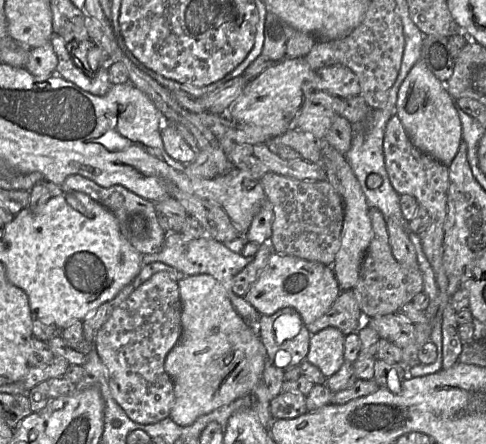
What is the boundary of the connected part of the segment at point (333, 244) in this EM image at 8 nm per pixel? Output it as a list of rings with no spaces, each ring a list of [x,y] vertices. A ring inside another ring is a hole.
[[[275,172],[261,179],[274,210],[272,247],[276,253],[332,266],[342,241],[344,204],[328,181],[307,182]]]

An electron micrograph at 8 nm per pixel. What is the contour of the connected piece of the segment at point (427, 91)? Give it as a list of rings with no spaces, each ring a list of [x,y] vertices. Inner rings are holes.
[[[421,58],[411,68],[399,88],[396,115],[418,150],[449,167],[463,138],[455,100],[444,84],[446,83],[439,81]]]

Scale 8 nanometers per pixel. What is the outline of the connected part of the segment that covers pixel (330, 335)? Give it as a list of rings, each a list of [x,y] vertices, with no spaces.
[[[328,327],[311,335],[307,361],[320,369],[326,378],[339,371],[344,363],[344,334]]]

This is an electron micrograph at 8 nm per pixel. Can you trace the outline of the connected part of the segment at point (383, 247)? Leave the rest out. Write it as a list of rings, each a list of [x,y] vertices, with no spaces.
[[[370,208],[370,219],[373,230],[368,251],[361,265],[356,286],[353,288],[363,314],[370,318],[395,314],[404,304],[409,303],[424,291],[422,273],[418,268],[407,268],[400,264],[392,254],[386,220],[382,212]]]

